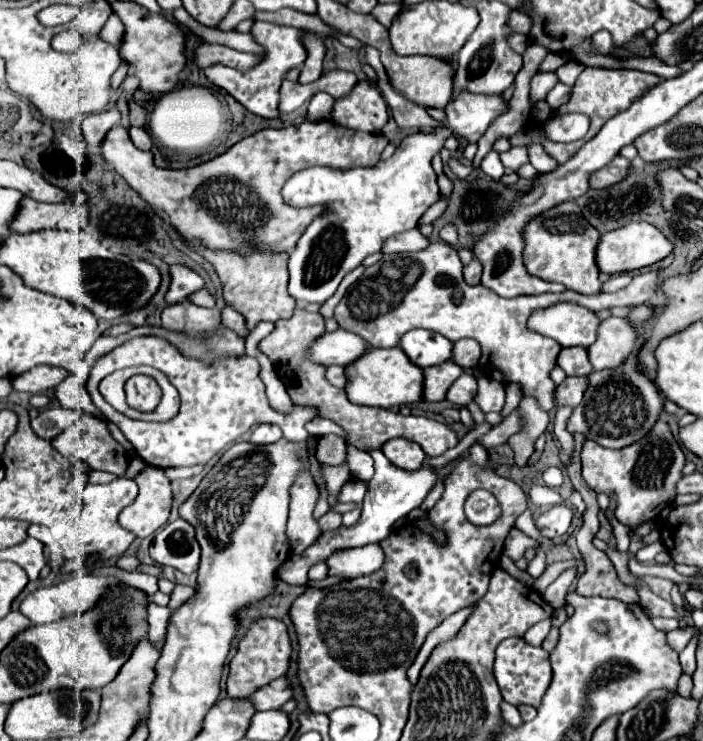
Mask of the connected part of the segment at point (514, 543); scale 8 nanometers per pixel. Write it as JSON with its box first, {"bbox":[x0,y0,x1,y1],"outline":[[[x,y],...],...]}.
{"bbox":[503,528,537,560],"outline":[[[511,528],[509,534],[507,534],[507,538],[505,538],[505,552],[503,554],[509,556],[511,560],[519,560],[523,556],[525,548],[535,546],[535,544],[537,544],[537,540],[525,536],[525,532],[521,532],[517,528]]]}

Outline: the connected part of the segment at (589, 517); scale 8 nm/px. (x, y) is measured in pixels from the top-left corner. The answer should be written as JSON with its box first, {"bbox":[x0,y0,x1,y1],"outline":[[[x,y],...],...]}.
{"bbox":[567,436,639,604],"outline":[[[575,436],[575,458],[573,458],[573,464],[567,468],[567,474],[569,474],[571,482],[573,482],[573,488],[575,488],[577,492],[581,492],[583,502],[585,502],[585,506],[587,506],[585,512],[583,512],[583,526],[581,526],[581,530],[577,532],[577,546],[579,546],[579,552],[583,554],[583,558],[585,558],[587,570],[585,570],[585,572],[581,574],[581,578],[579,578],[577,592],[579,592],[581,596],[605,596],[605,598],[617,598],[617,600],[623,600],[623,602],[629,602],[629,604],[637,604],[637,602],[639,602],[639,596],[637,596],[635,588],[623,584],[623,582],[619,580],[615,568],[613,568],[613,562],[607,558],[607,554],[603,554],[601,550],[597,550],[597,548],[591,544],[595,532],[599,530],[599,518],[597,518],[597,514],[599,514],[599,504],[597,504],[597,494],[585,484],[585,480],[583,480],[583,476],[581,476],[579,450],[581,450],[581,444],[583,444],[583,442],[585,442],[585,436]]]}

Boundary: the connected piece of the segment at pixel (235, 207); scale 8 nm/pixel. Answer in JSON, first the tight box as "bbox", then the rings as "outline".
{"bbox":[103,122,389,252],"outline":[[[301,122],[285,128],[265,128],[249,138],[243,138],[225,154],[203,162],[195,168],[187,170],[165,170],[157,168],[151,152],[143,152],[133,146],[127,130],[123,126],[111,128],[103,142],[103,158],[109,168],[119,172],[125,182],[155,210],[159,210],[165,220],[183,236],[183,238],[199,238],[213,248],[229,248],[237,252],[247,252],[253,248],[265,248],[273,252],[291,252],[305,232],[305,228],[315,220],[315,216],[323,210],[323,206],[311,208],[291,208],[281,198],[281,188],[285,180],[303,168],[309,166],[331,166],[335,170],[347,170],[357,166],[373,166],[379,162],[379,156],[389,140],[383,134],[371,134],[361,130],[351,130],[339,126],[335,122]]]}

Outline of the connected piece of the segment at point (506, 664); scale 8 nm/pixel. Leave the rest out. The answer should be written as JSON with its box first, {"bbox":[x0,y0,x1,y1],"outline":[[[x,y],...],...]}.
{"bbox":[493,638,551,708],"outline":[[[507,638],[497,646],[495,652],[495,664],[493,674],[497,678],[501,696],[505,702],[519,706],[529,704],[537,708],[541,704],[541,698],[545,690],[549,688],[551,680],[551,666],[549,666],[549,654],[541,646],[529,646],[523,638]]]}

